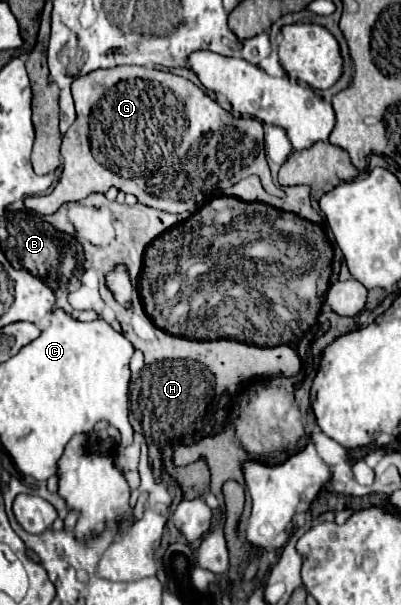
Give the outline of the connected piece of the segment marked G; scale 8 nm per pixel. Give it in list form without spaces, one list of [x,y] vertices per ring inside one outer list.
[[[139,65],[97,69],[73,81],[73,99],[77,119],[63,135],[61,145],[63,175],[49,197],[27,197],[23,201],[25,207],[31,211],[37,211],[41,215],[55,213],[63,203],[81,201],[91,193],[107,193],[109,187],[117,187],[123,193],[135,195],[139,203],[147,207],[167,213],[185,213],[185,211],[193,213],[201,209],[207,201],[219,197],[225,189],[233,187],[237,181],[253,173],[261,177],[267,193],[283,197],[283,191],[271,183],[269,165],[263,149],[263,123],[259,119],[249,117],[249,141],[247,141],[247,119],[233,117],[231,113],[221,109],[211,97],[207,97],[195,83],[191,83],[185,77]]]

